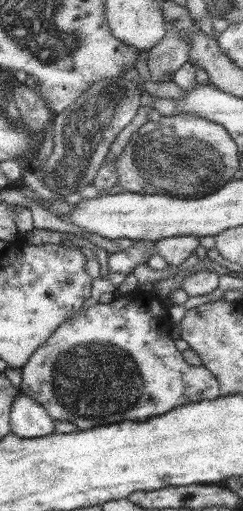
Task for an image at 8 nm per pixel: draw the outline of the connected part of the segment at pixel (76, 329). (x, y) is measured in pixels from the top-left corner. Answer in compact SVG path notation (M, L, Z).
M136 290L129 293L121 293L121 297L110 301L110 303L96 302L88 310L84 310L84 312L78 311L68 321L60 324L58 329L42 343L42 347L36 349L32 357L26 362L26 365L21 367L22 383L19 390L28 398L35 400L40 406L43 406L55 421L70 421L80 431L104 425L123 423L124 421L144 422L151 418L162 416L164 413L182 405L199 403L200 401L212 401L221 397L220 384L213 373L202 365L193 366L186 363L182 352L176 349L174 340L171 339L172 323L167 310L168 307L165 305L165 301L160 299L154 291L141 292Z

